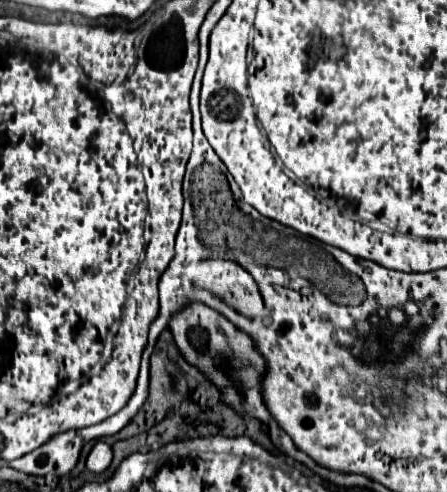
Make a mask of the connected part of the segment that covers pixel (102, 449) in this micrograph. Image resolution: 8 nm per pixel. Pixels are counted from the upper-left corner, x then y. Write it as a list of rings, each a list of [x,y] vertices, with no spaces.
[[[95,442],[95,446],[91,448],[85,464],[91,472],[105,472],[111,464],[111,458],[113,458],[111,446],[107,446],[105,442]]]

